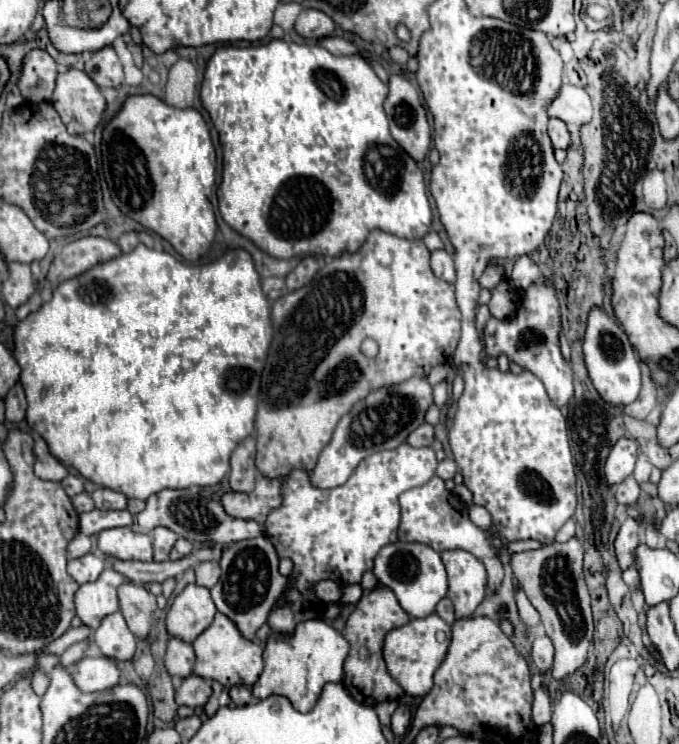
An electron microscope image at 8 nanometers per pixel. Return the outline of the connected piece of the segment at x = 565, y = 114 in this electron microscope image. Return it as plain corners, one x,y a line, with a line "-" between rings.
562,85
558,97
548,107
550,117
558,117
568,125
582,127
592,119
592,103
588,93
576,85

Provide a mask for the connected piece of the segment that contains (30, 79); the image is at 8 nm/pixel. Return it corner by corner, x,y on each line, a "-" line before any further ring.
32,49
22,61
18,91
26,101
42,103
52,97
56,83
56,61
44,49

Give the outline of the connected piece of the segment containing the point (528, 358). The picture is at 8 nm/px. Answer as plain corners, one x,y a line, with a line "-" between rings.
536,283
520,293
518,311
512,319
490,319
484,327
484,343
486,343
486,355
498,357
500,353
506,353
510,361
516,361
530,373
534,373
546,387
548,397
556,407
564,407
572,395
572,367
562,357
560,345
558,345
558,331
560,331
560,305
556,299
556,291
550,283

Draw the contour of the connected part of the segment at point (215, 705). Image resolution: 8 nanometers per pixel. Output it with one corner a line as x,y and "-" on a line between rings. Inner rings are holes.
212,683
212,689
214,689
214,693
212,693
212,697
210,697
210,701
206,703
206,715
208,717
212,717
220,707
224,707
224,705
230,705
232,701
230,701
230,695
228,695
228,691
220,685
220,683

